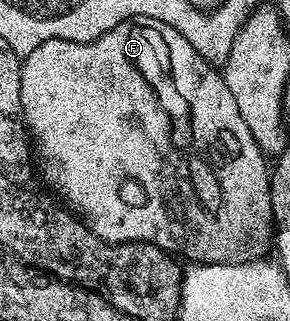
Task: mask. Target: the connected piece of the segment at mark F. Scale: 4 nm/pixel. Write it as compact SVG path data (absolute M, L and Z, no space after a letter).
M129 17L127 21L120 22L116 27L112 27L112 31L100 35L94 41L48 39L40 43L40 47L36 47L36 51L29 53L22 61L20 103L41 180L85 221L100 239L110 241L113 245L129 241L152 243L165 253L177 255L179 258L187 257L187 262L200 265L234 265L240 259L253 258L257 254L254 252L261 245L266 245L269 241L271 244L274 212L270 198L271 170L268 165L266 169L268 157L262 153L244 123L223 74L206 62L198 54L196 47L192 47L192 43L188 43L188 39L184 39L184 35L176 31L176 27L168 27L168 23L160 23L160 19L151 17Z

